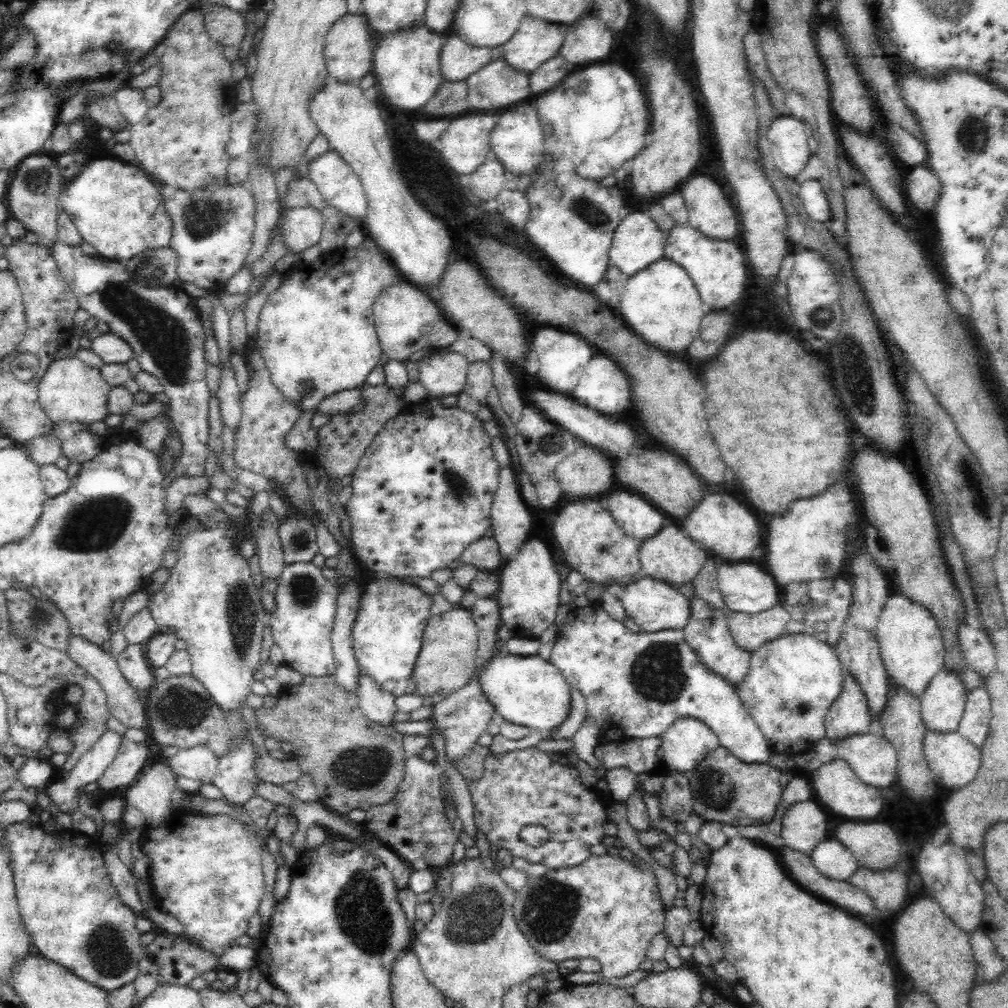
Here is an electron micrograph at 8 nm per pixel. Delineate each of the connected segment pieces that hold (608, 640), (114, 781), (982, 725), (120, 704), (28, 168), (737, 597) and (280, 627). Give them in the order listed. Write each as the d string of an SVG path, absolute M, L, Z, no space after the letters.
M598 603L584 607L572 605L567 620L559 625L549 661L562 673L570 687L574 686L584 695L589 714L600 727L600 743L616 742L622 736L632 739L660 737L677 718L691 716L707 724L719 738L720 746L728 749L744 762L768 762L770 746L756 721L743 707L736 687L710 670L696 651L684 640L680 629L638 633L624 627L622 621L614 620Z
M123 738L116 758L96 780L106 790L131 785L148 762L148 746L145 742L134 743Z
M985 686L968 692L965 709L957 731L974 746L980 747L988 736L992 716L990 695Z
M72 634L69 640L67 654L75 663L78 663L78 666L86 669L88 674L94 677L100 684L102 691L106 693L106 704L108 705L110 716L120 721L120 724L126 727L126 730L129 728L139 728L145 733L149 724L147 723L145 705L140 701L141 692L128 685L117 665L117 659L98 645L92 644L92 642L88 642L74 634Z
M41 152L27 156L14 168L4 194L10 215L18 219L28 231L37 234L38 243L45 247L50 246L58 236L57 217L61 210L59 201L62 196L60 184L62 184L62 175L57 162Z
M727 562L717 569L726 611L756 614L779 604L780 586L770 574L748 562Z
M295 562L286 565L279 578L275 594L276 610L269 616L273 644L280 646L286 665L303 675L314 677L330 675L335 671L333 644L331 634L337 609L338 588L333 580L327 579L322 569L310 562Z

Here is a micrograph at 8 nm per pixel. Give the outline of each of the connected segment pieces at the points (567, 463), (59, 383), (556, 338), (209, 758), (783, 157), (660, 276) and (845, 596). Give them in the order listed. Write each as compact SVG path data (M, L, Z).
M582 444L564 460L558 462L554 475L562 487L563 492L584 498L604 494L608 488L614 486L615 475L610 460L604 452Z
M76 357L53 359L38 383L39 404L53 424L66 423L84 428L104 421L110 414L108 395L112 387L102 378L98 367L84 365Z
M542 328L536 332L536 336L529 338L529 349L536 351L540 362L537 372L539 382L542 382L547 390L553 392L556 390L565 396L570 394L578 384L583 367L590 362L593 357L592 350L595 350L594 346L584 342L576 334L568 334L568 332L560 332L560 330L552 330L552 328Z
M202 744L180 749L174 756L167 759L168 766L177 776L192 778L200 783L212 782L219 761L217 754Z
M791 116L777 117L767 131L773 161L782 174L796 176L804 170L810 150L809 129L804 120Z
M665 256L628 278L617 313L632 332L664 352L686 350L698 336L705 314L701 296L686 269Z
M838 578L792 583L784 588L784 601L792 608L787 632L790 634L806 633L827 642L835 648L840 640L846 622L850 604L852 604L852 584L847 579Z

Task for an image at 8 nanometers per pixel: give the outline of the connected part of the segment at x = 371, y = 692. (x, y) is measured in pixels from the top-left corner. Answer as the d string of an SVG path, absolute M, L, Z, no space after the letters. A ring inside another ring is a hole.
M359 672L359 686L356 690L356 698L359 702L359 708L366 715L368 720L377 722L378 724L392 724L395 722L392 715L396 712L394 706L395 696L392 693L381 690L365 674Z

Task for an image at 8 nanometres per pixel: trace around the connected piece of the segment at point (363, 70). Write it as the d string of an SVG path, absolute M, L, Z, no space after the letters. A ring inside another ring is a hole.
M362 12L346 13L337 20L325 36L323 56L327 76L340 83L358 84L359 80L372 73L374 49L378 40L376 32L368 24Z

